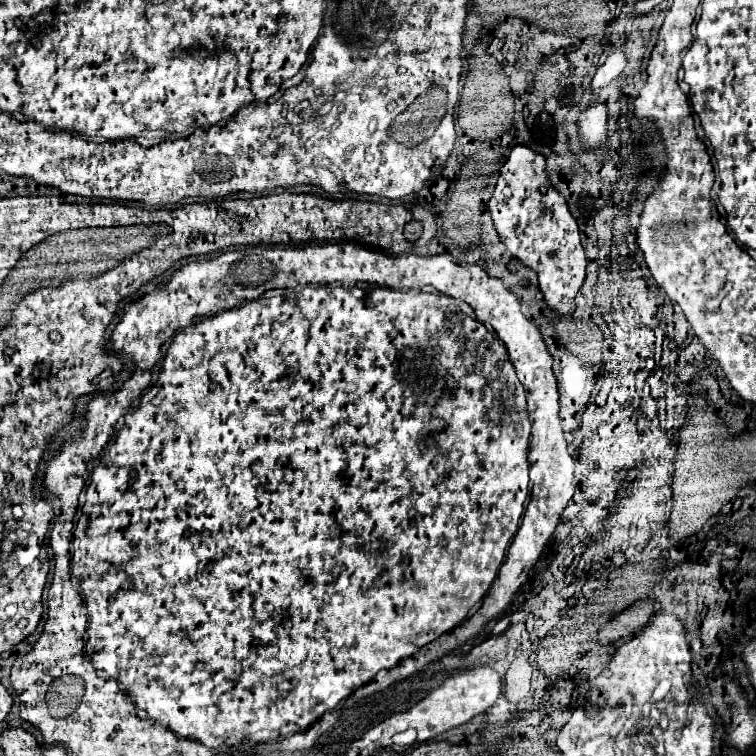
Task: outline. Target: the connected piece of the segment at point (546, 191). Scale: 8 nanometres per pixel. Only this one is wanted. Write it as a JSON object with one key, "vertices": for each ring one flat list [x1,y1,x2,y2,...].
{"vertices":[[514,146,500,170,488,210,506,250,522,264,536,270,548,306,562,314,574,312,574,298,584,282,586,256,580,244,576,218,570,214,566,198,556,192,548,180,544,156,528,146]]}

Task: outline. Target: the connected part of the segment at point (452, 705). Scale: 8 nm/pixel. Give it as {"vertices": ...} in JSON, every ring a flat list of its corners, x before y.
{"vertices":[[480,666,480,668,472,668,466,670,462,674,454,674,448,676,436,690,432,690,426,698,422,698,414,708,400,712,400,714,392,714,390,718,386,718,384,722,380,722,378,726,374,726,368,732,380,732,380,748,390,748,392,736,398,732,404,732,408,728,416,730,416,740,414,744,422,744,428,742,432,738,436,738,438,734,452,730,460,724,466,724,470,718,482,714,486,708,490,708,496,698,502,694,502,680,500,676,488,668,488,666]]}

